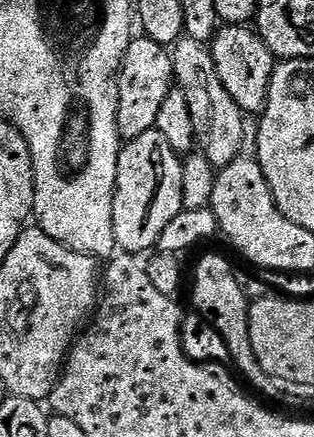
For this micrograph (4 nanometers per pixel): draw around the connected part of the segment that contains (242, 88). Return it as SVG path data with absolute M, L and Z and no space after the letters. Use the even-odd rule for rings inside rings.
M224 24L219 29L210 44L218 84L242 109L262 108L269 93L270 72L276 66L277 58L252 26Z

